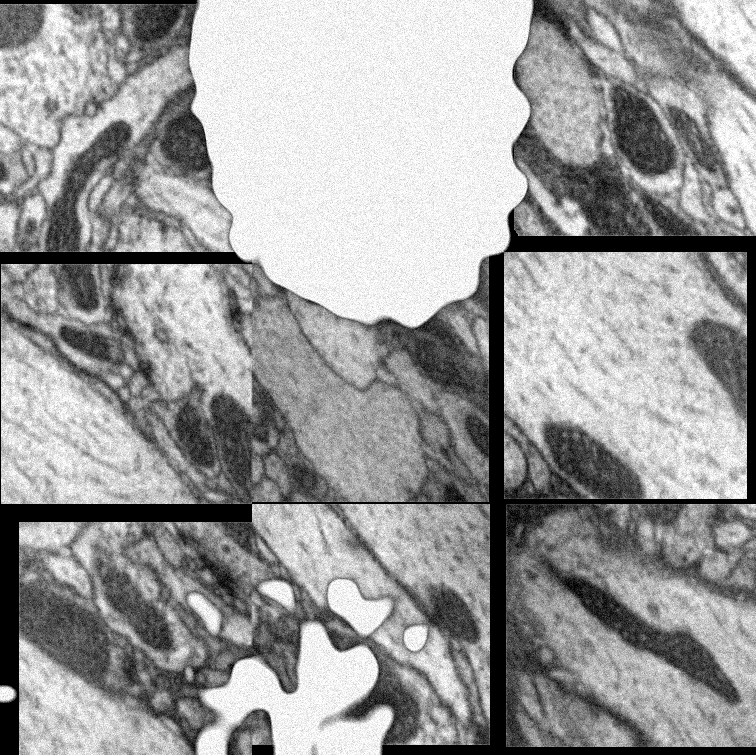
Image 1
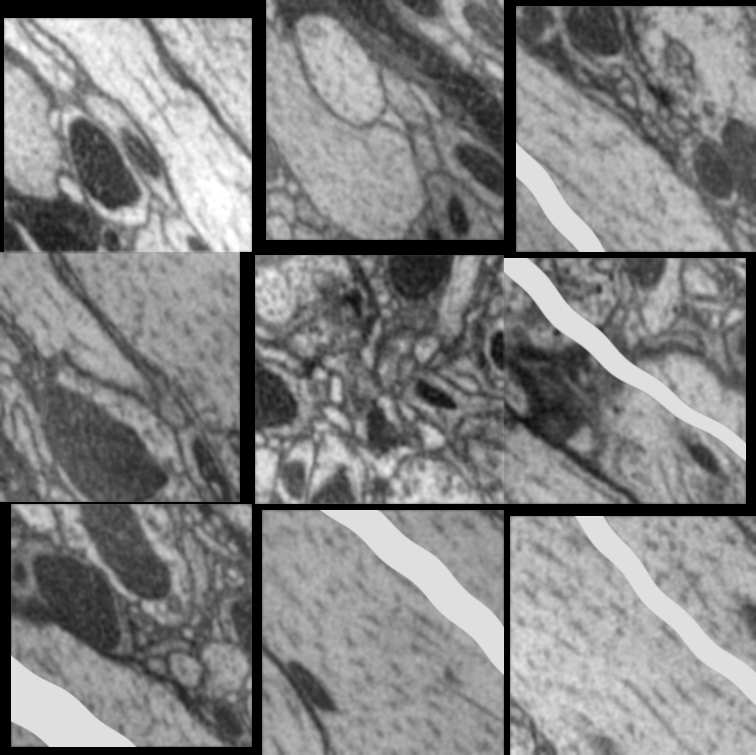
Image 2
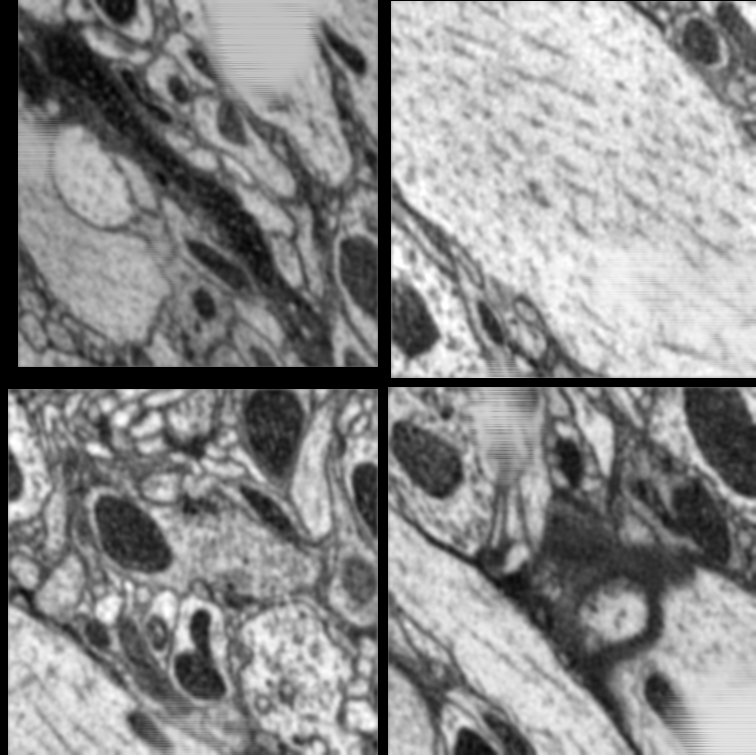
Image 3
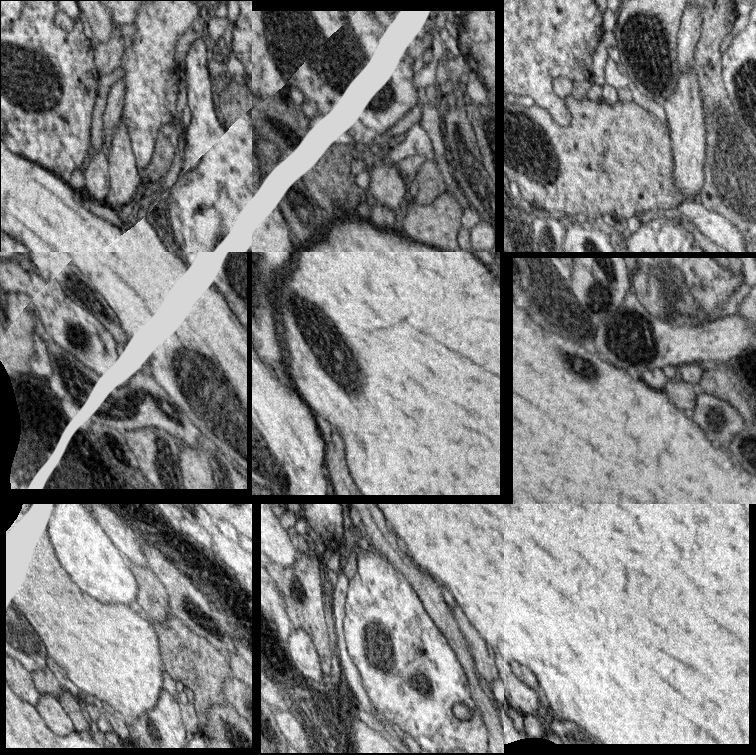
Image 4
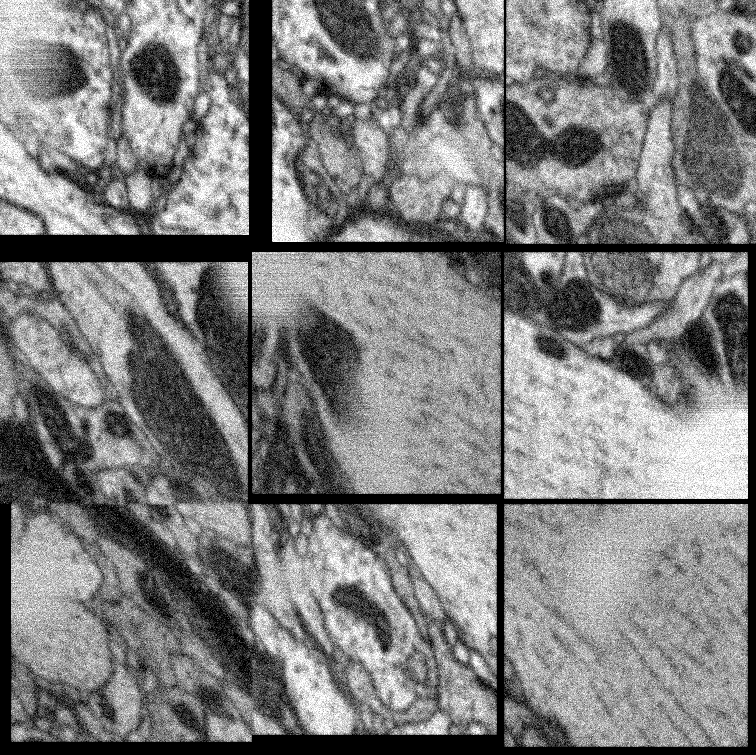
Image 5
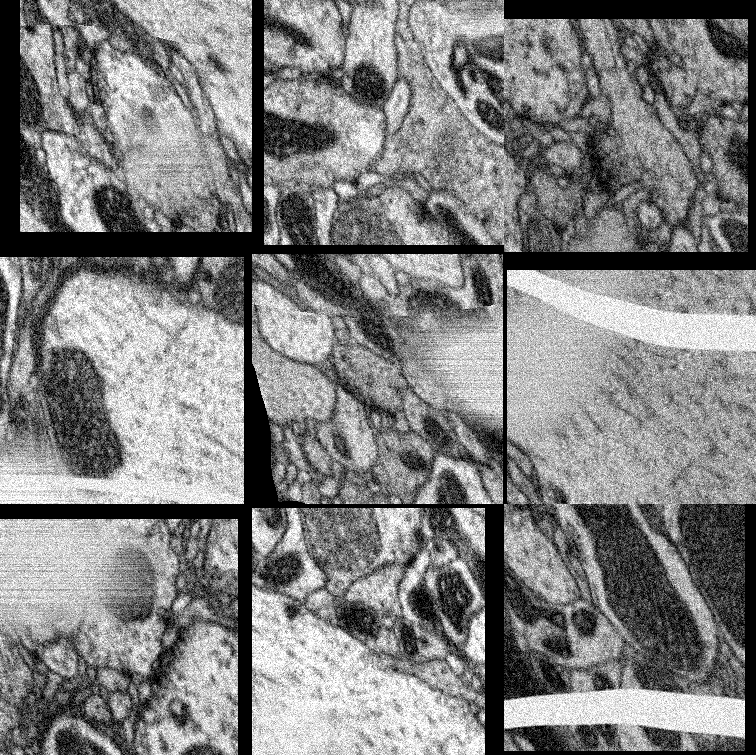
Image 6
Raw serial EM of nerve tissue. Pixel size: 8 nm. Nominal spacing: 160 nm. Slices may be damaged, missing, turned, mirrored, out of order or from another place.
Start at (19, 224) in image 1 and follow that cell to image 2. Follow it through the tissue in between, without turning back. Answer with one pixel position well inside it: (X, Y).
(259, 468)

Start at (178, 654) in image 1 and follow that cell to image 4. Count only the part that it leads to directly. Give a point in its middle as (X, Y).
(288, 41)

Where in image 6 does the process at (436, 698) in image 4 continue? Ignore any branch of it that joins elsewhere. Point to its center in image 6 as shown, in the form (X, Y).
(142, 110)

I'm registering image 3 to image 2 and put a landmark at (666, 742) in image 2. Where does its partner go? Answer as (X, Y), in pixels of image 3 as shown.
(681, 345)

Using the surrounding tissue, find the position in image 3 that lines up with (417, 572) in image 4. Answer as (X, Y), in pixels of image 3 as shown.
(401, 201)

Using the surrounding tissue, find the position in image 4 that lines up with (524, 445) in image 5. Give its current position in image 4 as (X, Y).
(563, 469)

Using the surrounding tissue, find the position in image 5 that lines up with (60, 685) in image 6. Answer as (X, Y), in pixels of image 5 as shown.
(81, 183)

